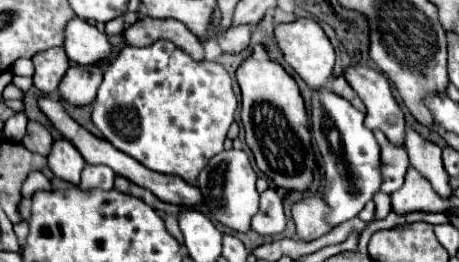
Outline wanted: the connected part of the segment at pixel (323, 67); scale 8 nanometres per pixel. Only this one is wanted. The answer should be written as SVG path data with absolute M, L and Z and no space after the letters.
M296 19L294 23L276 25L276 41L284 53L286 63L304 79L304 83L310 89L318 91L318 89L326 87L328 79L332 77L332 69L334 69L334 47L316 21Z

